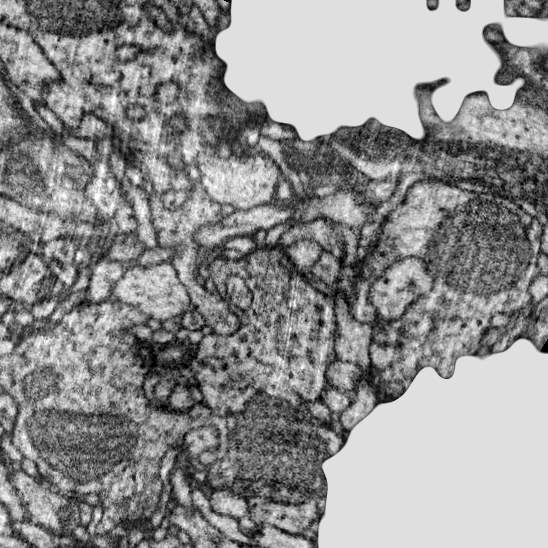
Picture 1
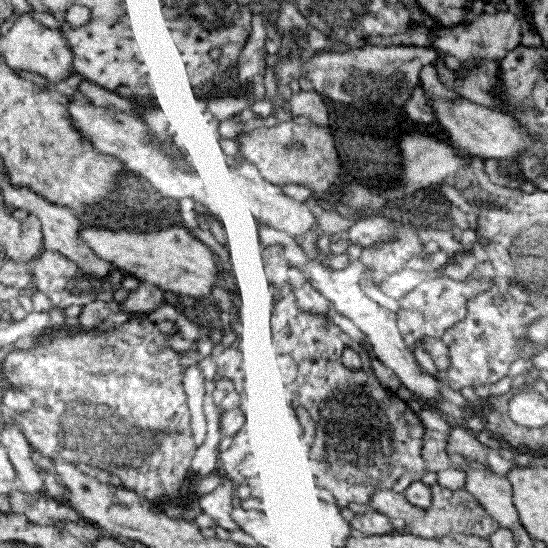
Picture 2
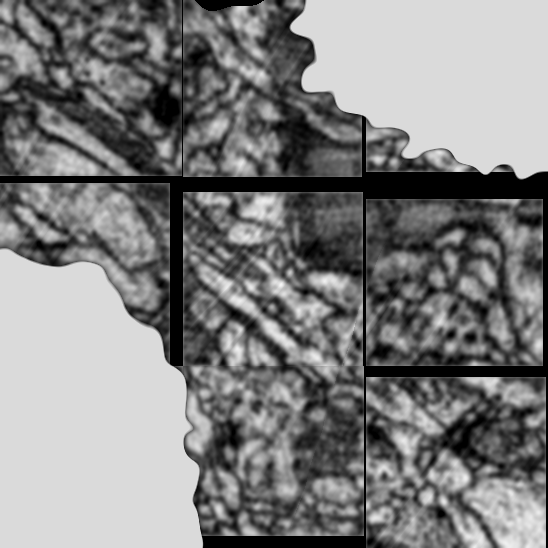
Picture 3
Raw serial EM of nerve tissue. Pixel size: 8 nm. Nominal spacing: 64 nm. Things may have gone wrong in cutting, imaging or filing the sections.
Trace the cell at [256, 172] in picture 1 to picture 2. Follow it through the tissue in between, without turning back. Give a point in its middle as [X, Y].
[319, 166]

